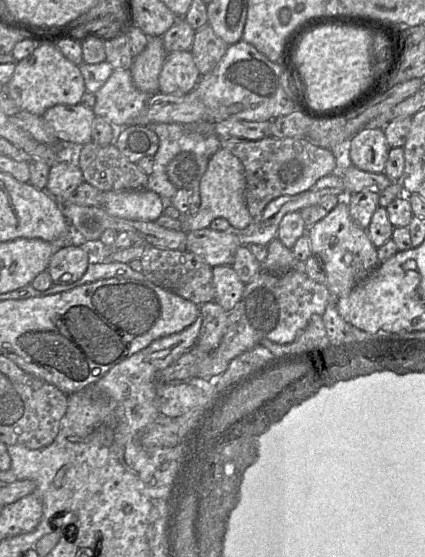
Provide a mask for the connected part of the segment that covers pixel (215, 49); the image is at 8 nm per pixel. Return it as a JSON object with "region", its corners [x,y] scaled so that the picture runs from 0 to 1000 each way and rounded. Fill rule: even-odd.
{"region":[[[492,43],[459,57],[447,93],[473,136],[506,122],[534,86],[536,81],[504,59]]]}

